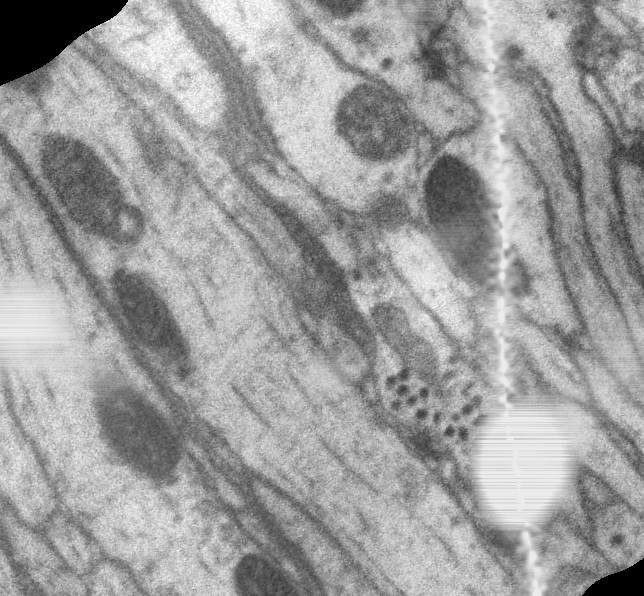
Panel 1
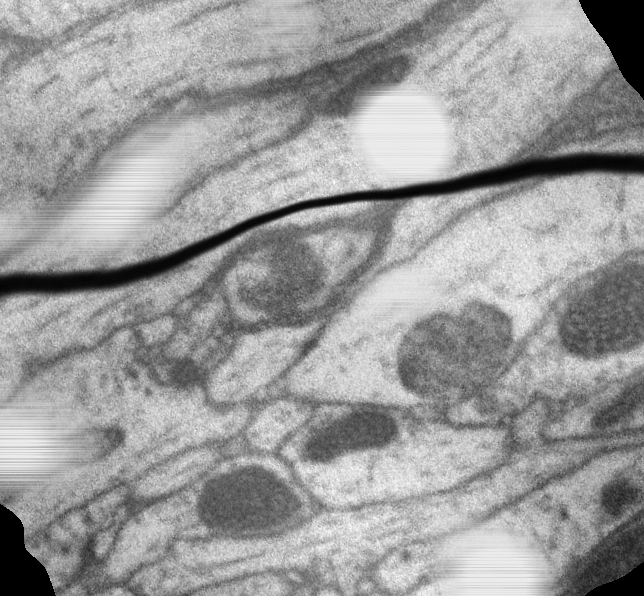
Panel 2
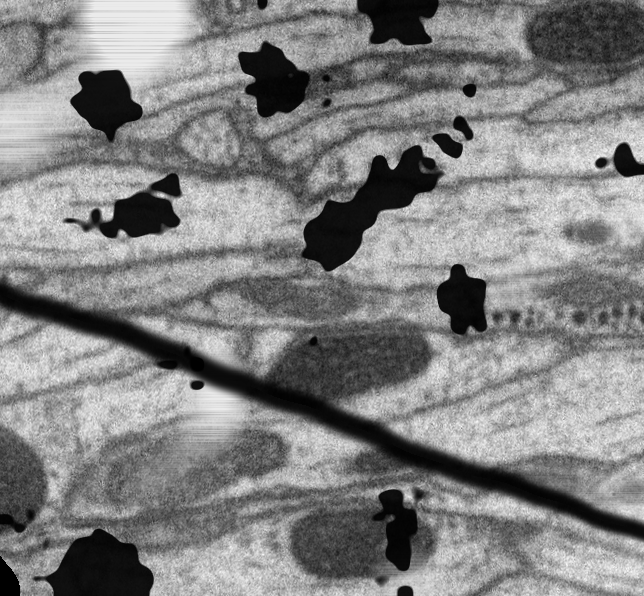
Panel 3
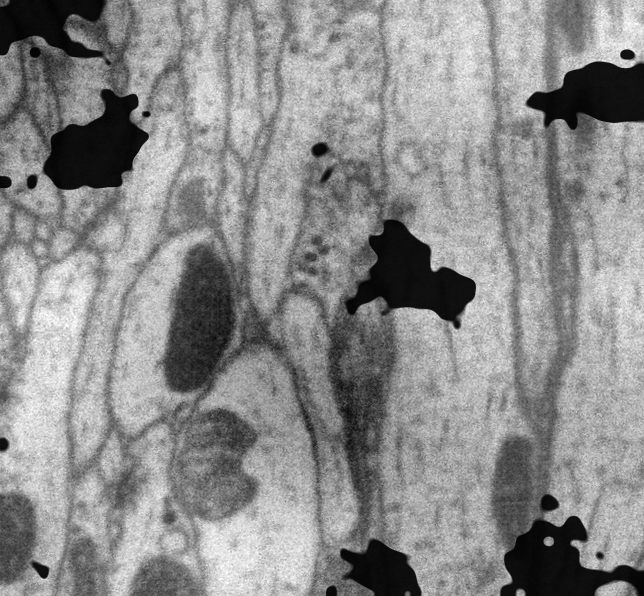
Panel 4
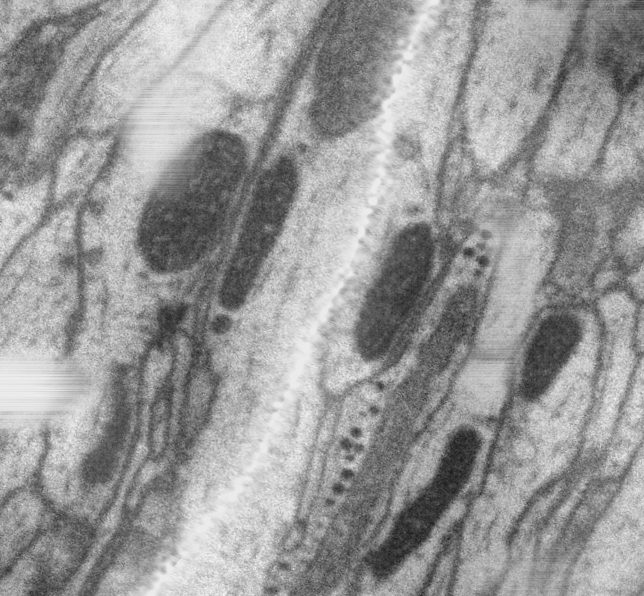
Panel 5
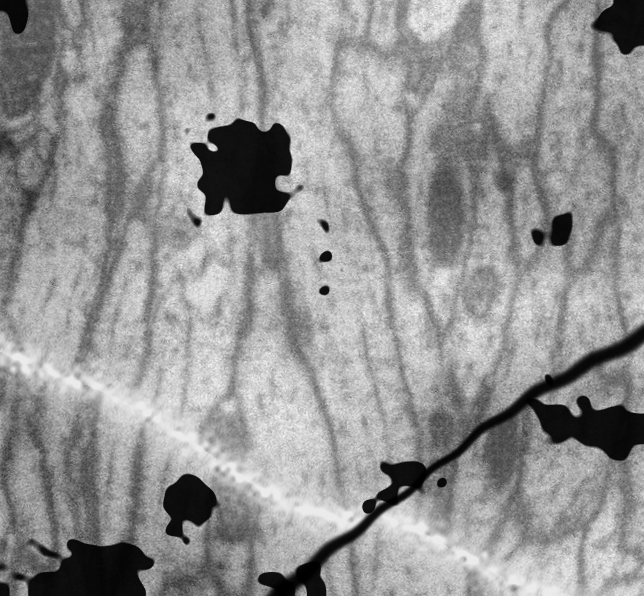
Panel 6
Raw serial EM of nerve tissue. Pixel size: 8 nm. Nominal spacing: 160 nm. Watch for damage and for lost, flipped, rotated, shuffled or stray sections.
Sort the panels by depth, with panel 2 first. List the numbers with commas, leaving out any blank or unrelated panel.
2, 4, 1, 5, 3, 6

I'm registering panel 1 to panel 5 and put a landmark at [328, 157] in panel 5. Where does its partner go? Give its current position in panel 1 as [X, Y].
[169, 283]

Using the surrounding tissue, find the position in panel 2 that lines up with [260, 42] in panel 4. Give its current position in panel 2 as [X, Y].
[69, 525]

